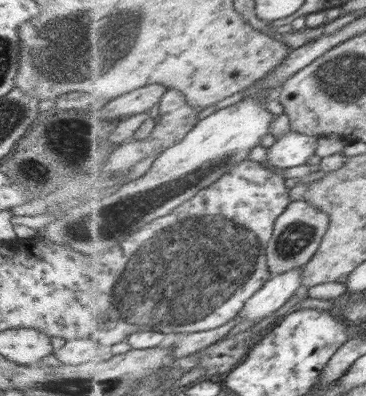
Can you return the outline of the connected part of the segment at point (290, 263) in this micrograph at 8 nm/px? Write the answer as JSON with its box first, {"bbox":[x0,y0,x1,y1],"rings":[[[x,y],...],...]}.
{"bbox":[267,200,330,276],"rings":[[[304,200],[291,202],[278,218],[273,238],[270,239],[270,244],[267,248],[270,272],[273,273],[273,276],[290,272],[290,270],[294,270],[298,266],[308,264],[312,260],[312,256],[316,254],[324,234],[328,232],[328,224],[330,224],[328,214],[321,212],[314,205]]]}

